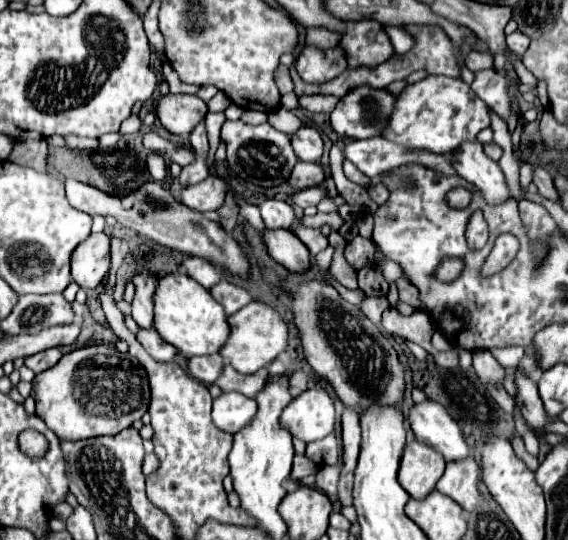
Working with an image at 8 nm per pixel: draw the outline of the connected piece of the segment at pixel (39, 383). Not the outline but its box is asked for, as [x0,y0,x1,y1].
[32,343,150,441]

